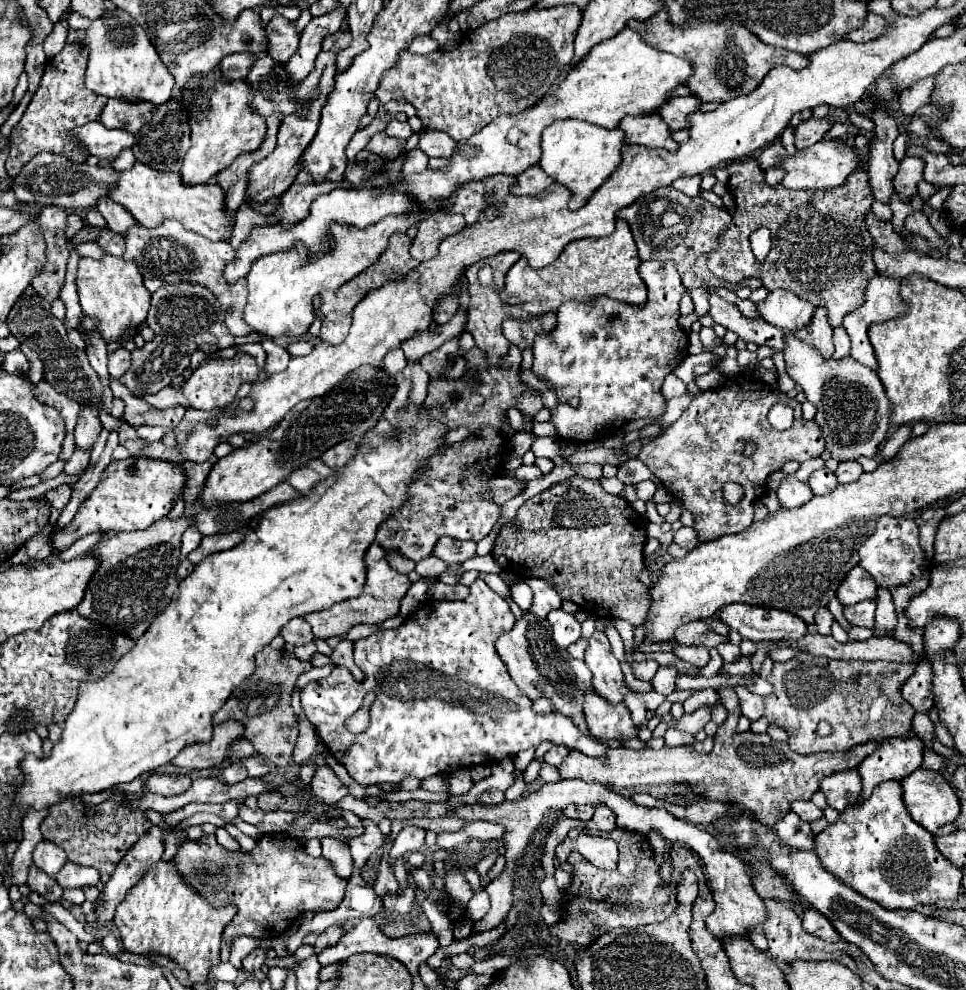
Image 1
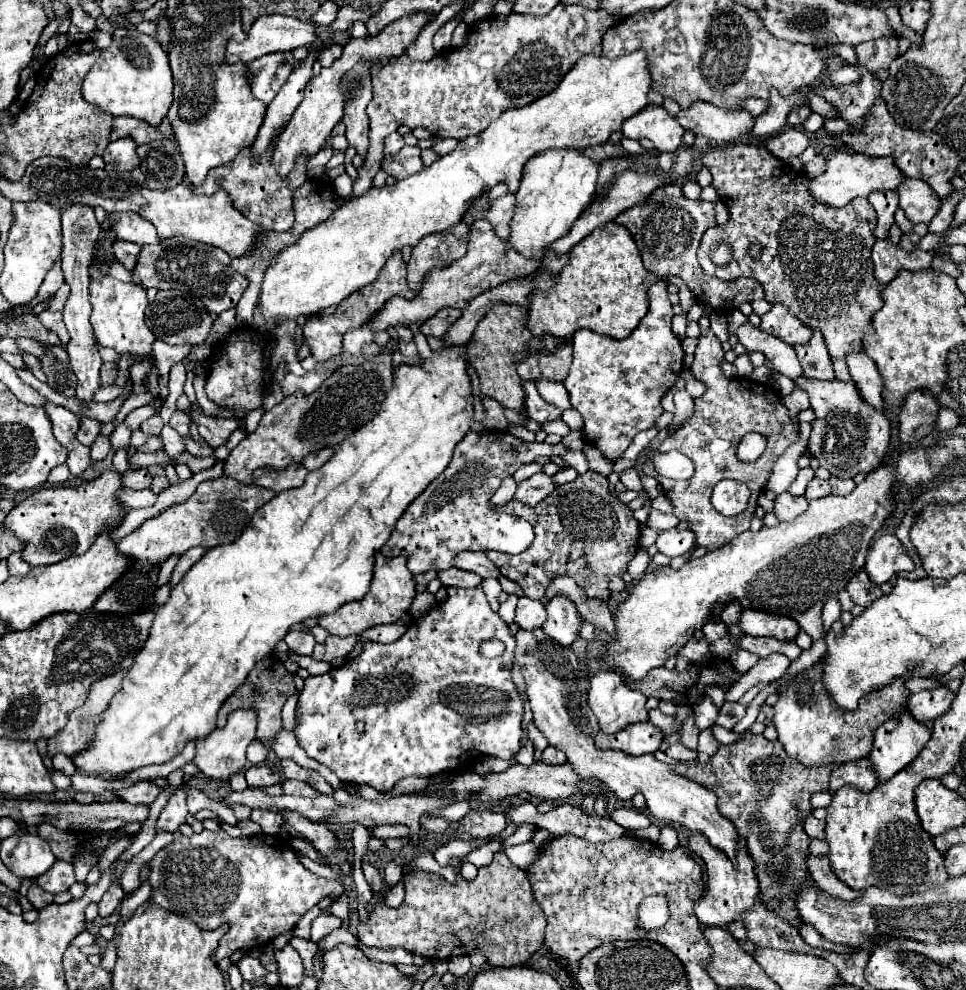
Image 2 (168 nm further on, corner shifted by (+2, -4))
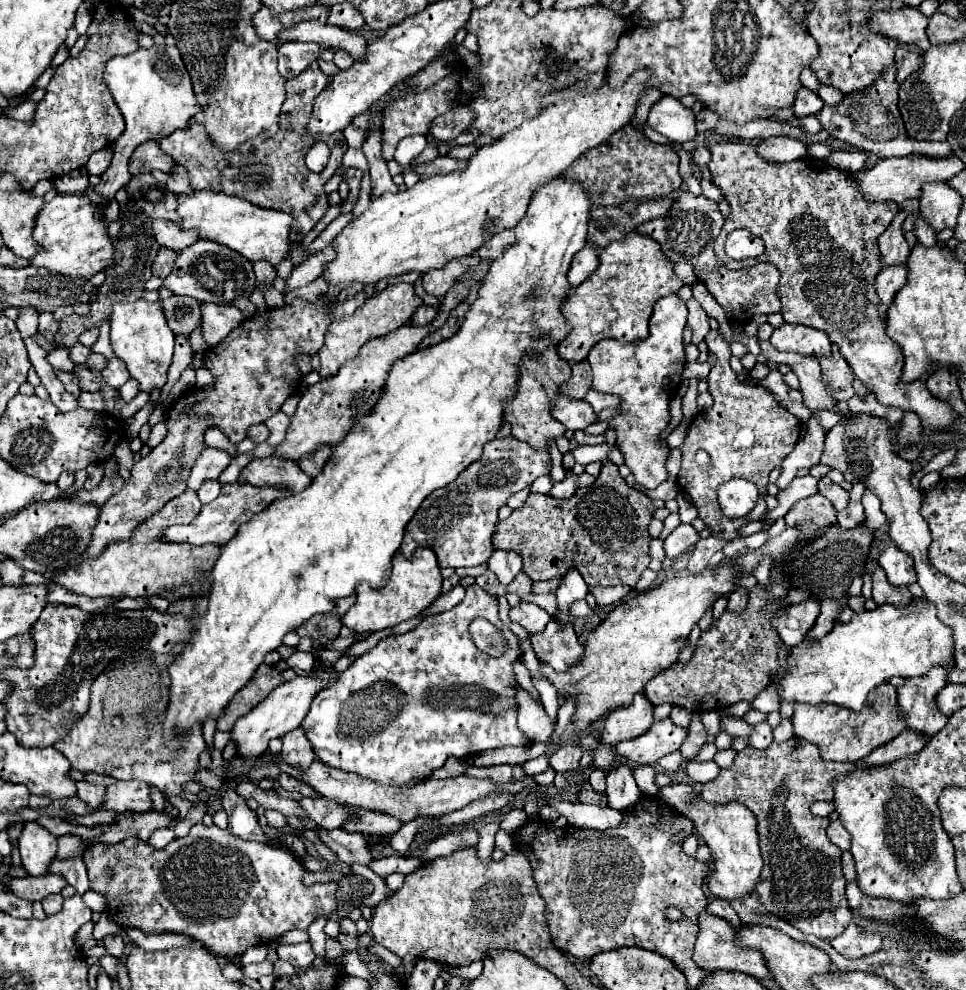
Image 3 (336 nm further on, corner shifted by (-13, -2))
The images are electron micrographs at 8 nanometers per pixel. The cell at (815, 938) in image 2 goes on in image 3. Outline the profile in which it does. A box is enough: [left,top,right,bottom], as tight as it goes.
[830,923,882,959]

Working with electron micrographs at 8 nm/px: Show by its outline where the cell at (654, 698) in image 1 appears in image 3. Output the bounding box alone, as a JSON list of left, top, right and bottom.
[680,713,708,761]

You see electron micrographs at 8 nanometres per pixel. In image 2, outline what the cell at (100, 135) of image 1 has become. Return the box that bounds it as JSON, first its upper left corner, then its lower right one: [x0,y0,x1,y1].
[103,137,139,171]

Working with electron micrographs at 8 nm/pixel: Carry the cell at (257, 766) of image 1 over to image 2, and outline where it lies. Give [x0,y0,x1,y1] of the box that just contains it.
[245,765,281,787]

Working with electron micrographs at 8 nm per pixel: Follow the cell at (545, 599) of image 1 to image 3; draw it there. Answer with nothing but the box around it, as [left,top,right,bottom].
[508,603,552,635]

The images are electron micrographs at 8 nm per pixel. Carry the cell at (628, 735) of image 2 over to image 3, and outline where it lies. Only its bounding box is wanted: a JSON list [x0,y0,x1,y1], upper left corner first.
[616,719,688,765]

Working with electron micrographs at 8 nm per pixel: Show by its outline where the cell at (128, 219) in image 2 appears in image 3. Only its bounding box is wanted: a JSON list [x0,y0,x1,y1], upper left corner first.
[154,219,200,253]

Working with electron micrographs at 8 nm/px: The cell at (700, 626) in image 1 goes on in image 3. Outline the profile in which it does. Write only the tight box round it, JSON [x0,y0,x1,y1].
[728,587,748,611]

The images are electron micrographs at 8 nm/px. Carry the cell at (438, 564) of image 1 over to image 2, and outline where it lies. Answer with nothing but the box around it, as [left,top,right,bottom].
[437,569,481,587]

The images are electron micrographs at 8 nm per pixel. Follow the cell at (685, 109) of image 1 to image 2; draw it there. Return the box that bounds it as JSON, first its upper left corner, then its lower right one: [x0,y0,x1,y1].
[675,101,753,143]

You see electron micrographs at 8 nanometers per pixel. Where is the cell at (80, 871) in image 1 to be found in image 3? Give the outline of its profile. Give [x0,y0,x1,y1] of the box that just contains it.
[6,875,66,901]

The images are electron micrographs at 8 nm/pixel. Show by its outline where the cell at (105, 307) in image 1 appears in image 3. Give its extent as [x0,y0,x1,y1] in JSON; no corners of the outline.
[110,299,174,393]

